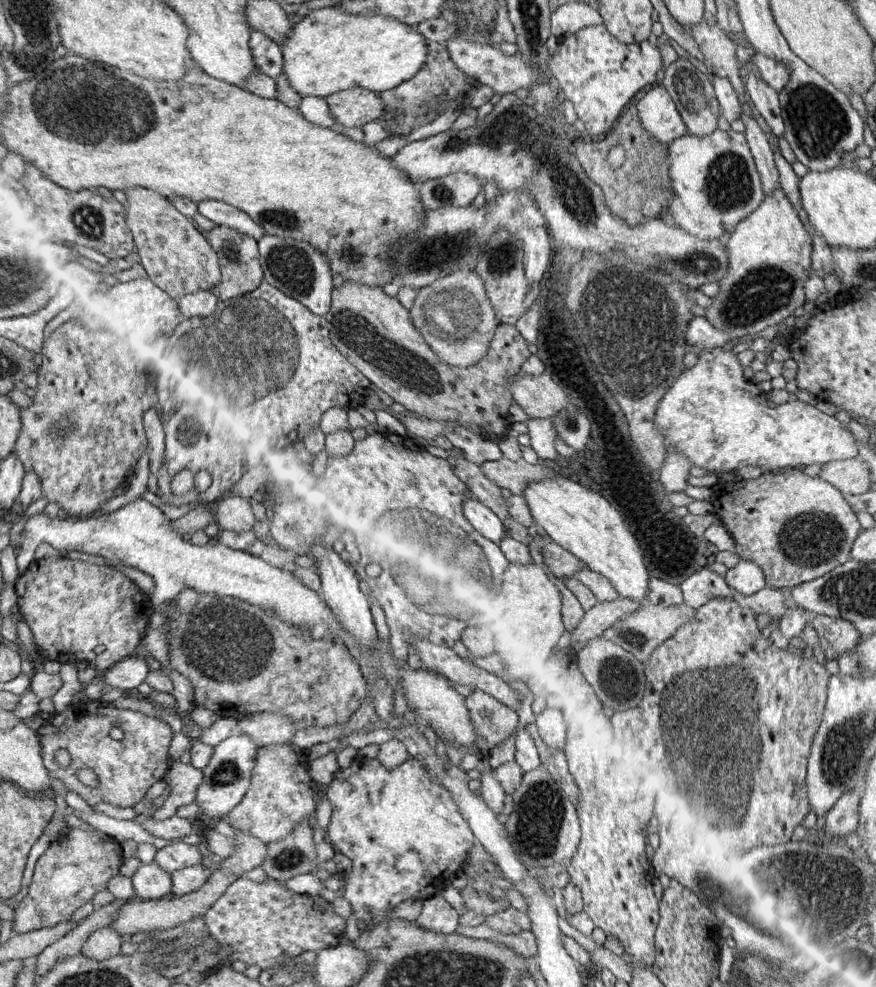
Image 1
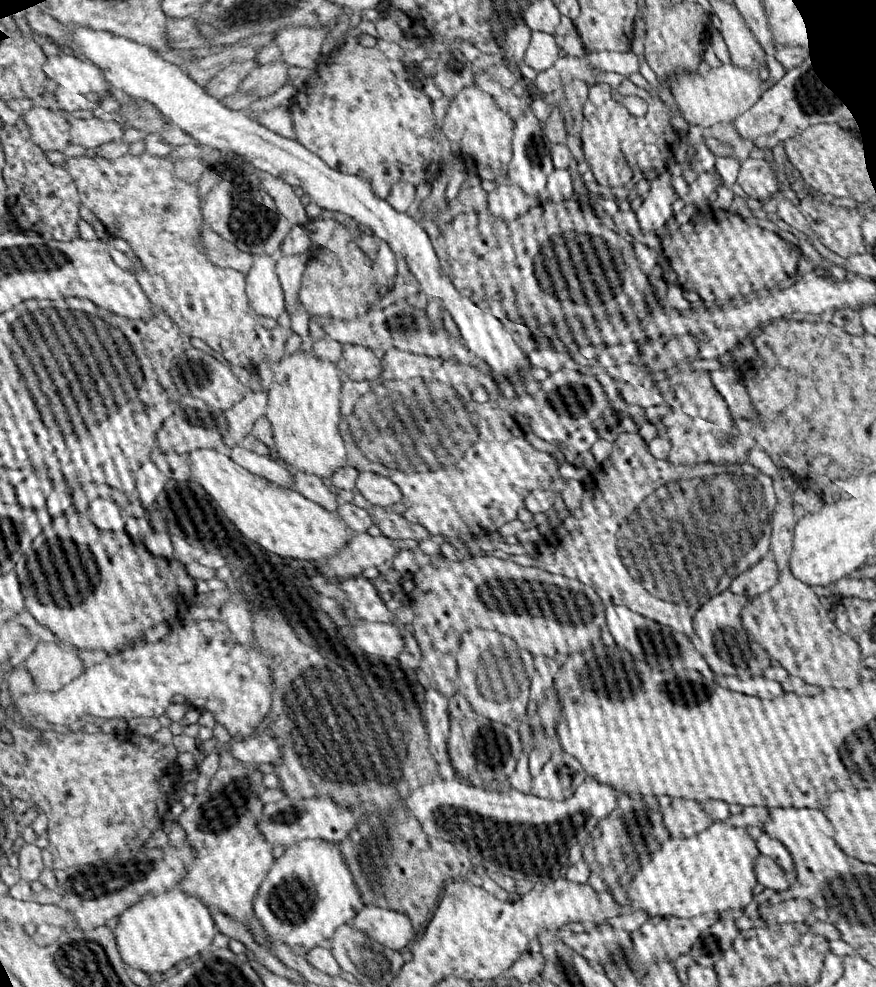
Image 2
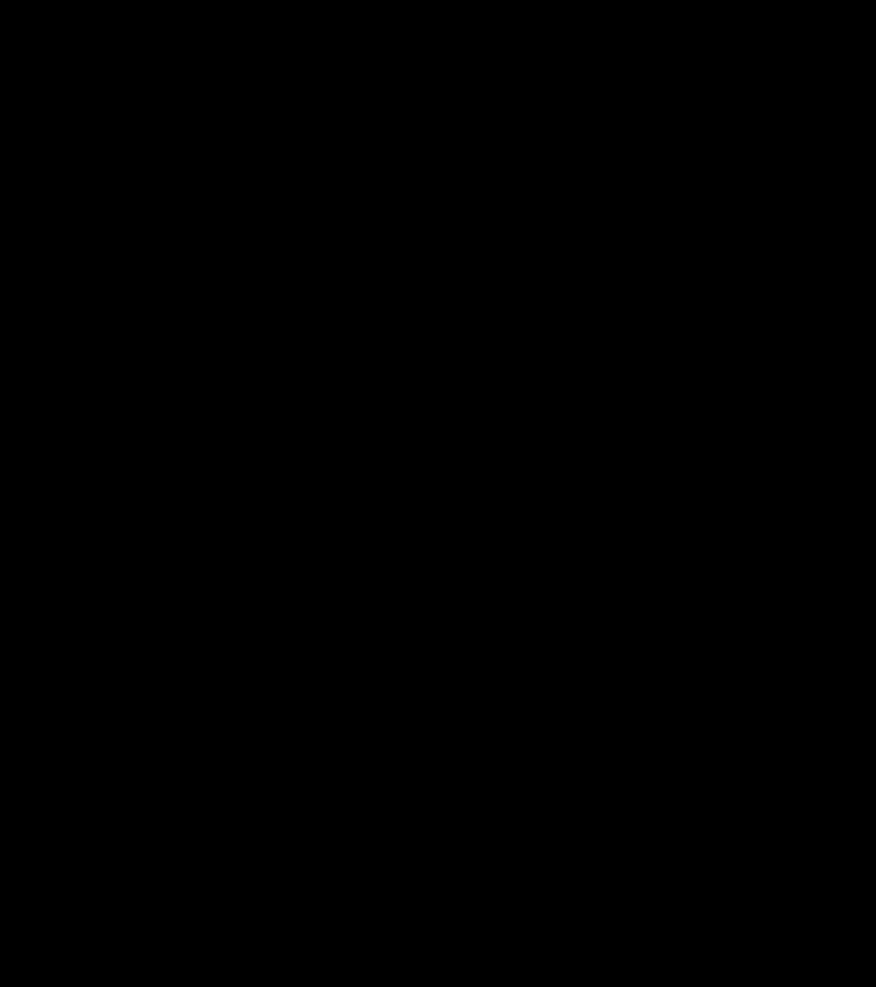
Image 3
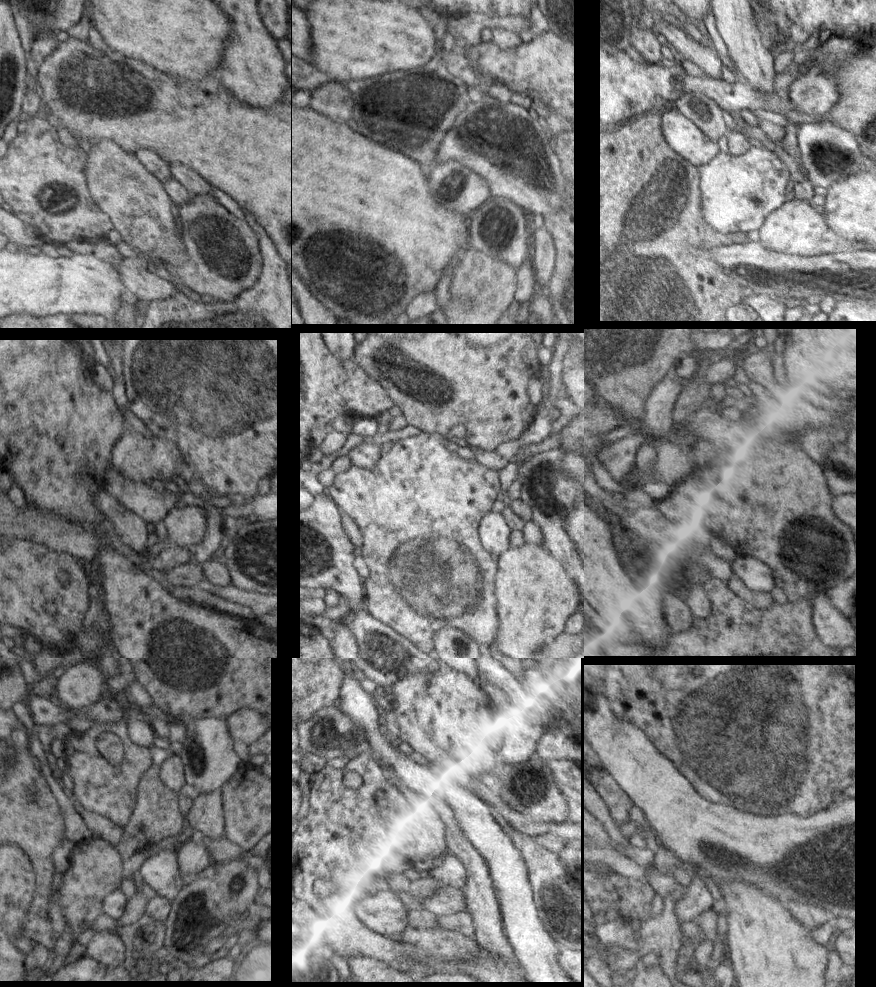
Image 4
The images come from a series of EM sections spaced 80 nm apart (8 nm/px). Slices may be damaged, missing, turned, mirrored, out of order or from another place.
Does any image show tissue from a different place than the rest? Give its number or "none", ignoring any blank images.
none

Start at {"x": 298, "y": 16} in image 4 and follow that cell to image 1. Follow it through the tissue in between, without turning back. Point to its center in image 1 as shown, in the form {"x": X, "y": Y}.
{"x": 266, "y": 15}

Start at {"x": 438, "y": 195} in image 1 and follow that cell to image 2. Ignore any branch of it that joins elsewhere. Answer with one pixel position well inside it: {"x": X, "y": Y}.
{"x": 559, "y": 777}

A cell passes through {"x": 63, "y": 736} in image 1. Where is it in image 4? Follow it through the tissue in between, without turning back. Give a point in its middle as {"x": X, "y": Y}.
{"x": 110, "y": 790}

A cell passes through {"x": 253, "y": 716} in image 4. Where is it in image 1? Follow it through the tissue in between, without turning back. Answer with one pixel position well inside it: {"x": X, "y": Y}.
{"x": 269, "y": 729}

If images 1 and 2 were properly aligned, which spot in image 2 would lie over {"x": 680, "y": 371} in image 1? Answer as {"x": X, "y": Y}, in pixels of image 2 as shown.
{"x": 279, "y": 705}

